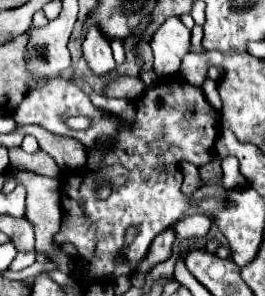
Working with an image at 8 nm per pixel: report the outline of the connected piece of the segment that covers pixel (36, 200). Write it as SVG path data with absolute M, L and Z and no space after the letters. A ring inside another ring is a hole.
M22 171L18 173L18 181L26 187L26 214L25 217L32 225L34 225L34 231L36 231L36 251L40 253L48 253L50 259L58 261L60 265L60 271L64 273L72 273L72 265L70 265L70 259L62 253L60 247L54 247L54 235L60 231L60 221L62 221L62 205L60 205L60 183L58 179L52 179L52 177L44 177L44 175L38 175L38 173L32 173L32 171Z

